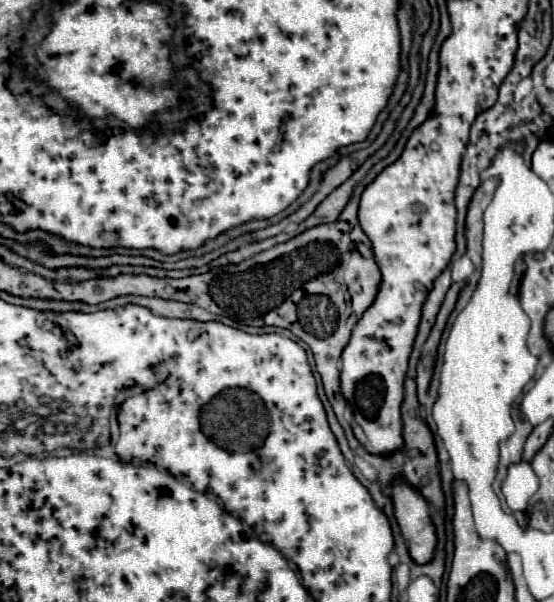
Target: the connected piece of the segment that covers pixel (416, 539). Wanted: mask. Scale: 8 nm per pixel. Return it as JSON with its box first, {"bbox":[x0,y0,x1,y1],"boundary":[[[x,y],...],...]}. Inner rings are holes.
{"bbox":[392,484,436,564],"boundary":[[[396,484],[396,488],[392,488],[392,500],[402,536],[410,542],[410,556],[414,562],[426,564],[436,546],[428,504],[424,504],[424,500],[420,500],[412,488],[404,488],[404,484]]]}

